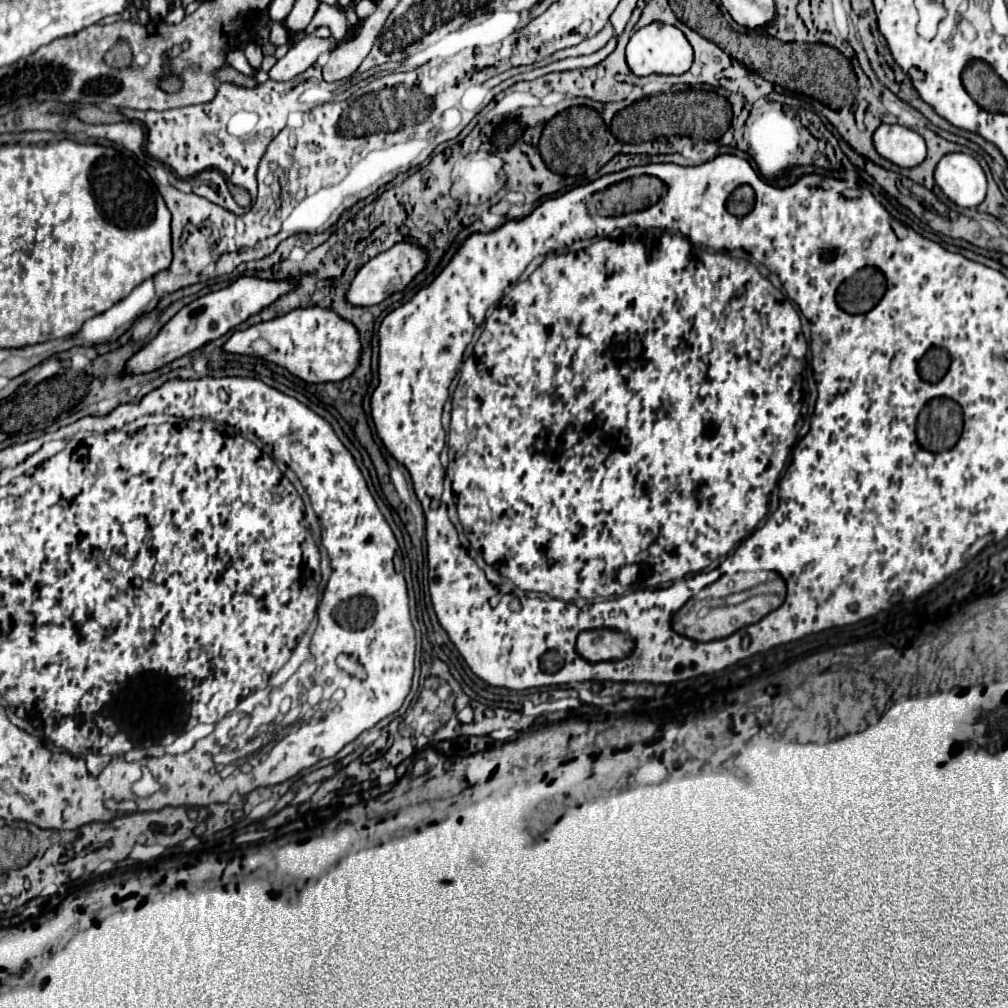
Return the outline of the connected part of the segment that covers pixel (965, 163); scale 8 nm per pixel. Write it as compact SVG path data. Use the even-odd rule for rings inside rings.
M948 153L940 159L936 185L958 207L974 209L986 197L986 175L978 161L966 153Z

